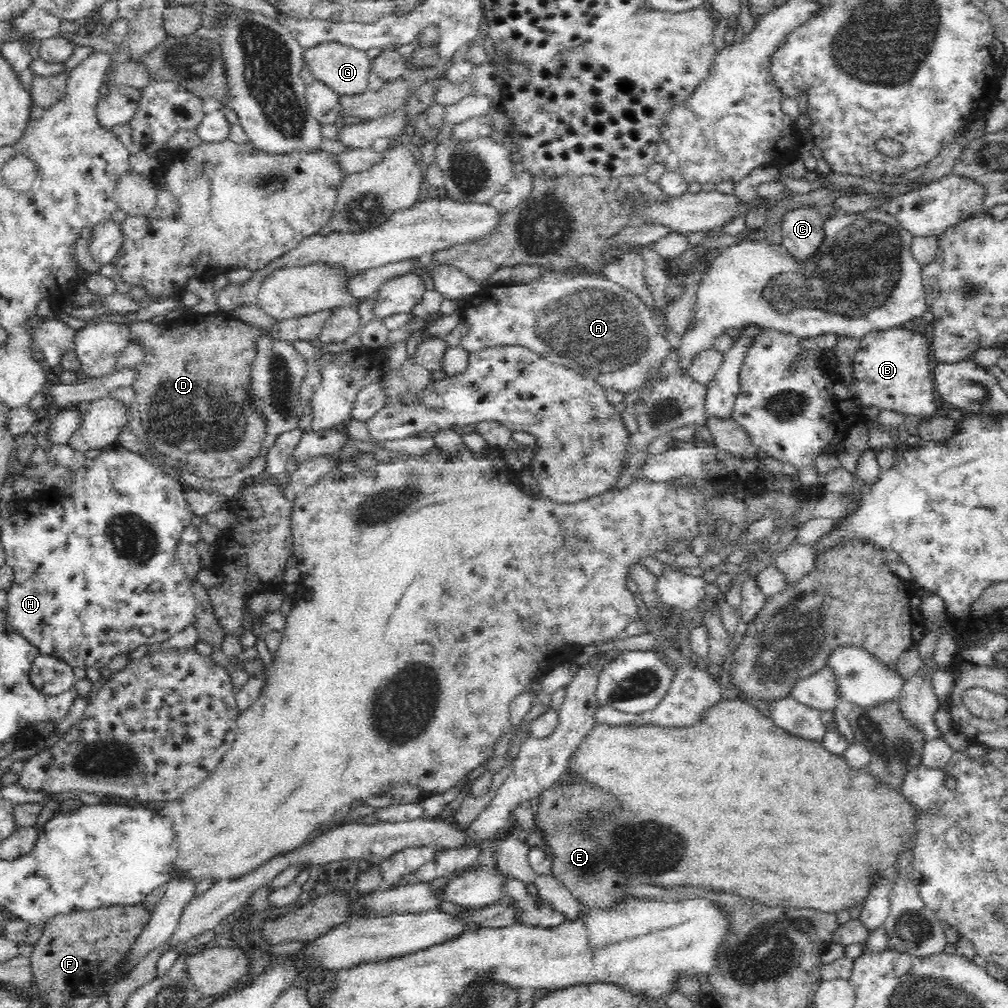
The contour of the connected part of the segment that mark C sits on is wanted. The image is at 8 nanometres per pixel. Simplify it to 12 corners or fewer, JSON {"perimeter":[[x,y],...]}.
{"perimeter":[[816,208],[784,214],[781,244],[798,263],[817,255],[825,220]]}

